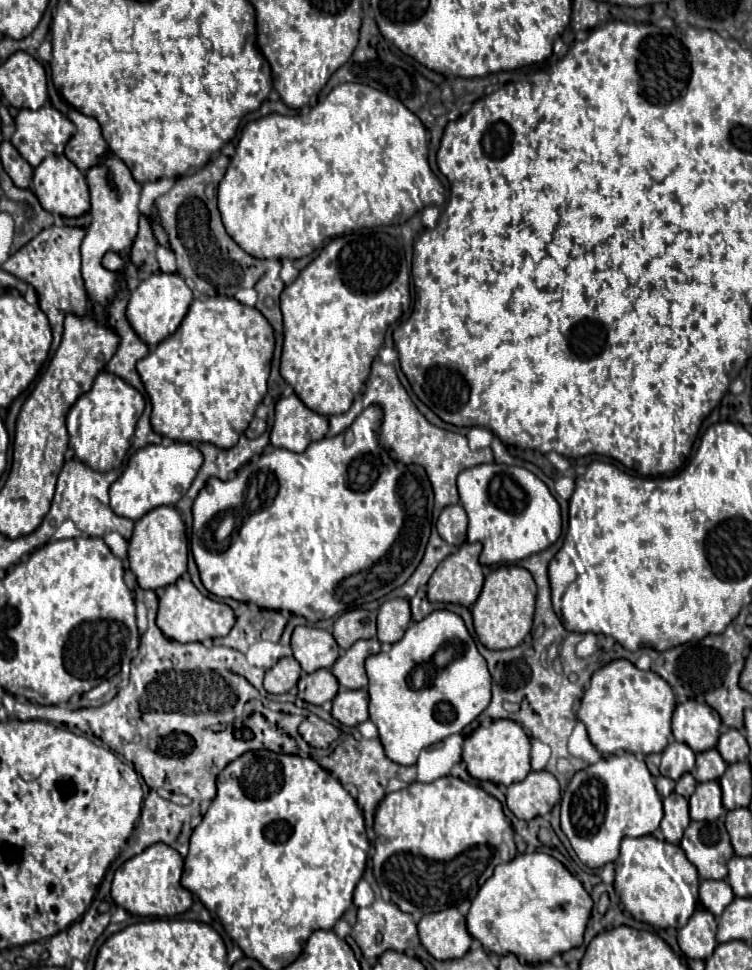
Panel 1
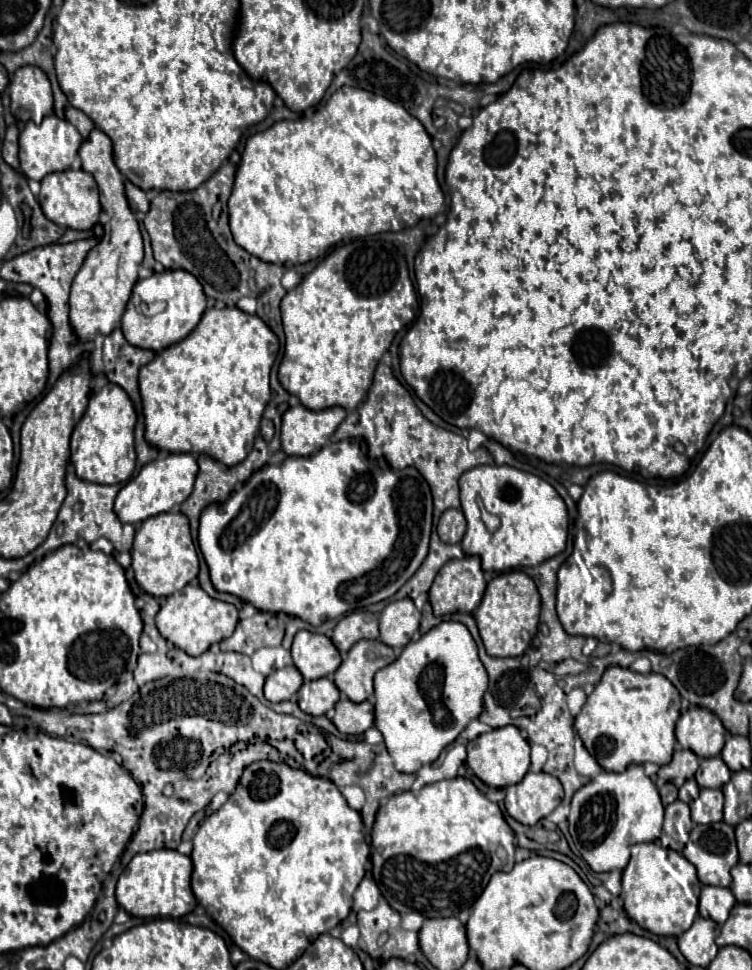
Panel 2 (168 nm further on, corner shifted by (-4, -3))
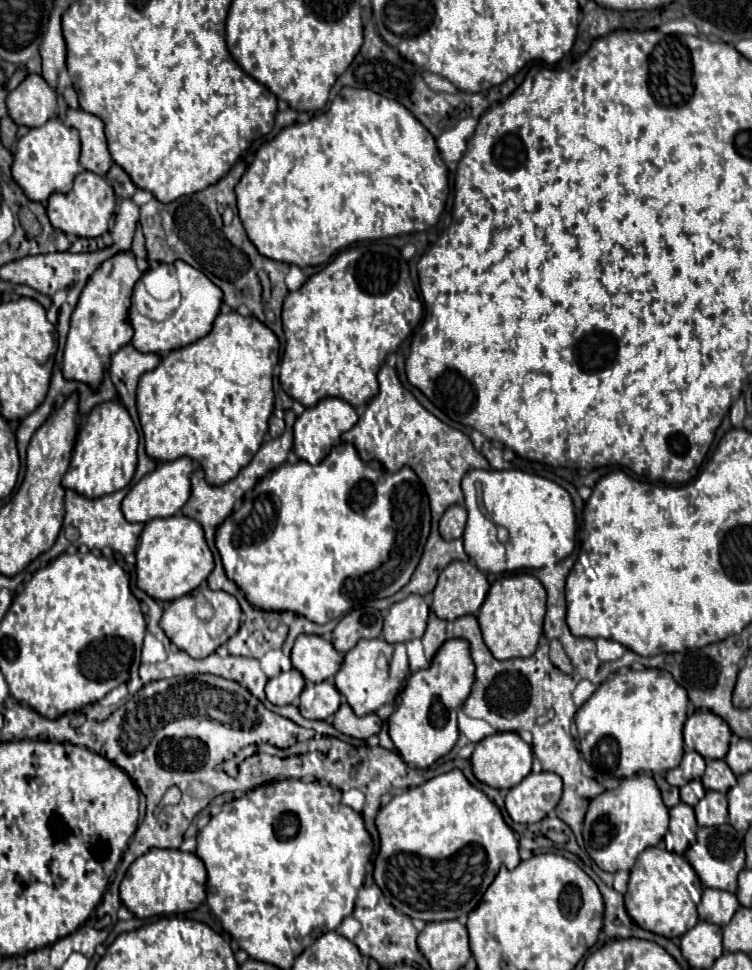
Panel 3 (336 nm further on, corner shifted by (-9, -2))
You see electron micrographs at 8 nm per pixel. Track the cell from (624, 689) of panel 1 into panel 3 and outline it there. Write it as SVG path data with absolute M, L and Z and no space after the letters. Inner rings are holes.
M646 668L642 672L628 670L626 674L614 674L576 712L580 752L596 774L616 780L638 772L658 774L672 770L684 754L682 726L686 708L688 694L670 672Z

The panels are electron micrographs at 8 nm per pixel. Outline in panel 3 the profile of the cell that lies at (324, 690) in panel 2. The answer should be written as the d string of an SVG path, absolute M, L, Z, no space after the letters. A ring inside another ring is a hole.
M328 680L318 684L306 682L300 694L300 714L308 720L326 720L340 706L340 692Z

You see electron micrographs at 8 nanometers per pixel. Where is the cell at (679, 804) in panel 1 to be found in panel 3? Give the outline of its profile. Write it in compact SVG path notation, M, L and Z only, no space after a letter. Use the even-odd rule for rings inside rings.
M680 802L669 810L668 832L664 837L665 847L670 852L683 854L696 840L696 817L694 808Z

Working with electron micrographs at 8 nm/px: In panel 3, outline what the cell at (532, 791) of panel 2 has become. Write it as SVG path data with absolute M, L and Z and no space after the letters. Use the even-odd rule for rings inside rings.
M552 772L528 774L506 796L506 812L514 822L534 824L556 808L562 796L562 780Z

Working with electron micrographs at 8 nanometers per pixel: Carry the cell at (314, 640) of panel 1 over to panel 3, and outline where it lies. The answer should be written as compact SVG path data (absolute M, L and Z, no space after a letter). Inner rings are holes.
M300 634L292 648L292 666L308 680L308 682L324 682L332 678L340 666L344 656L334 650L332 642L314 634Z

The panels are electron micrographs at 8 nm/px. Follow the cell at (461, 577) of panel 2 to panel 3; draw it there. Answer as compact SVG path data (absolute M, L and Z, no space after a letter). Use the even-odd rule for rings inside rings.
M452 562L448 564L448 568L444 568L444 572L438 578L438 584L432 592L434 600L432 600L432 612L442 618L442 620L456 620L460 616L466 614L476 614L486 598L490 584L486 580L486 576L472 564L472 562Z

